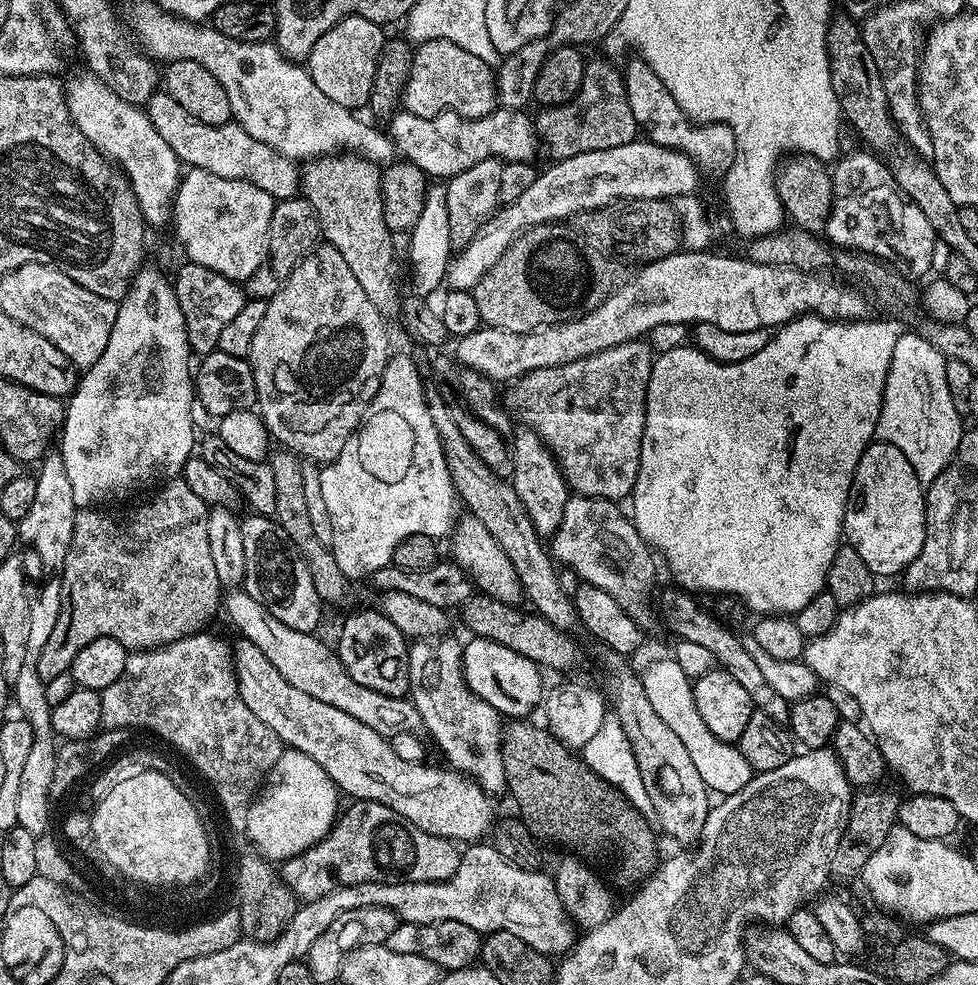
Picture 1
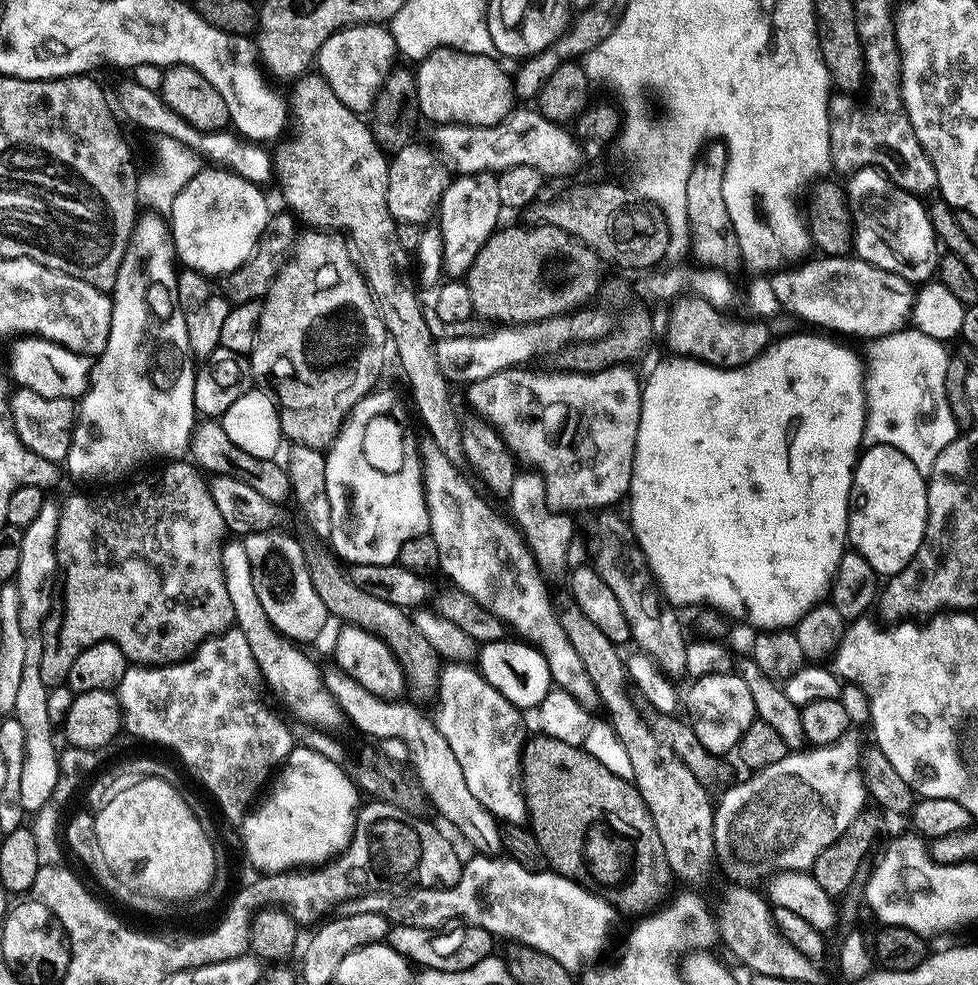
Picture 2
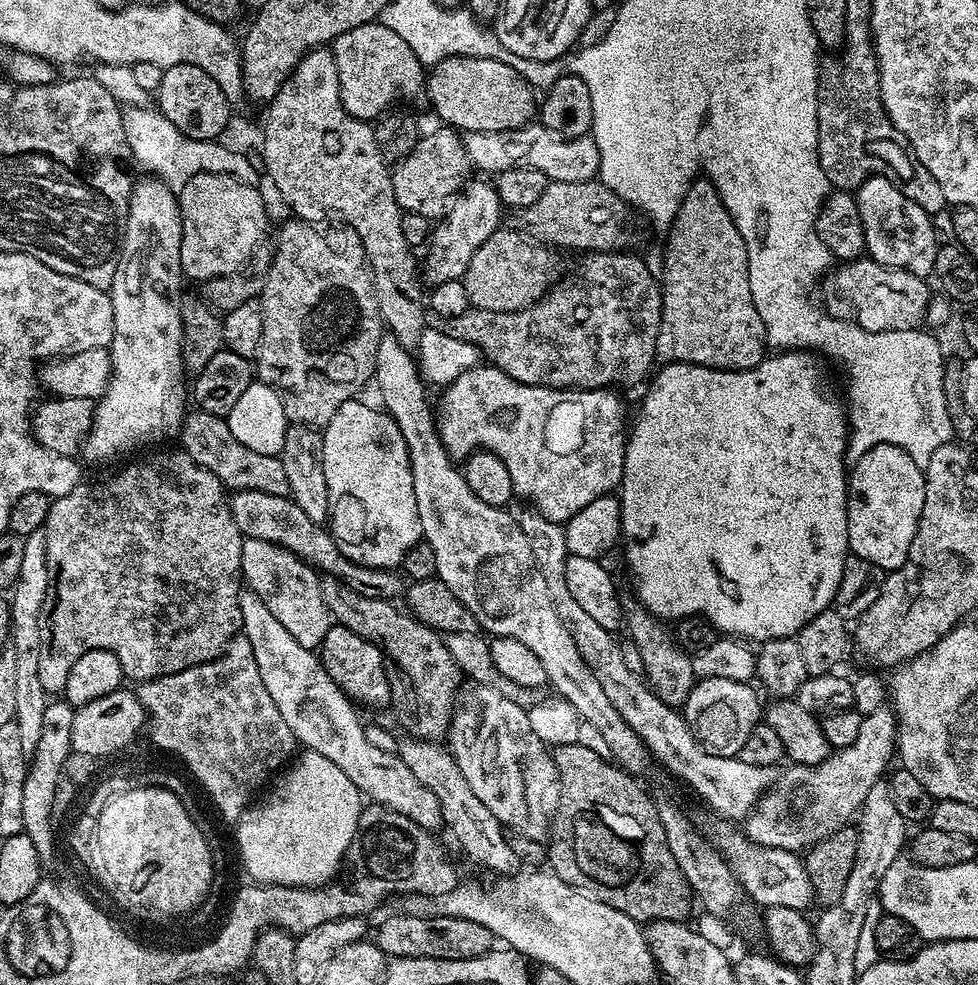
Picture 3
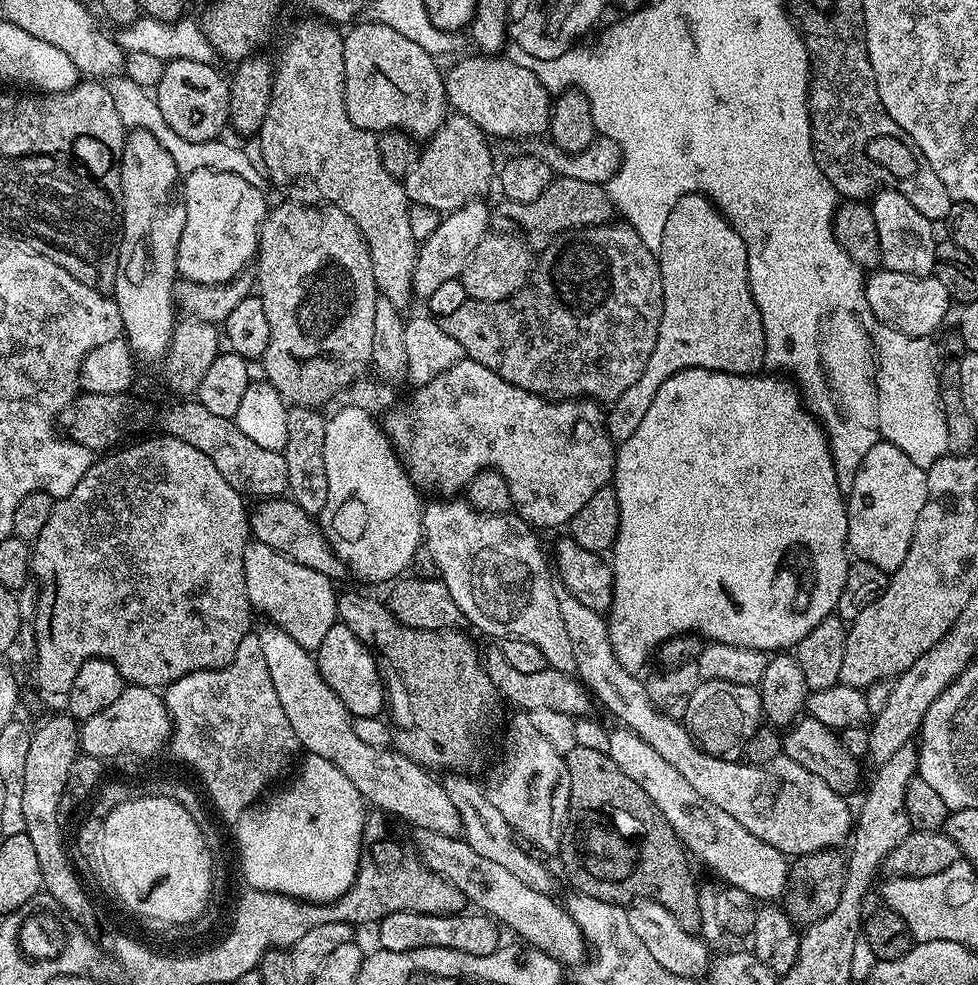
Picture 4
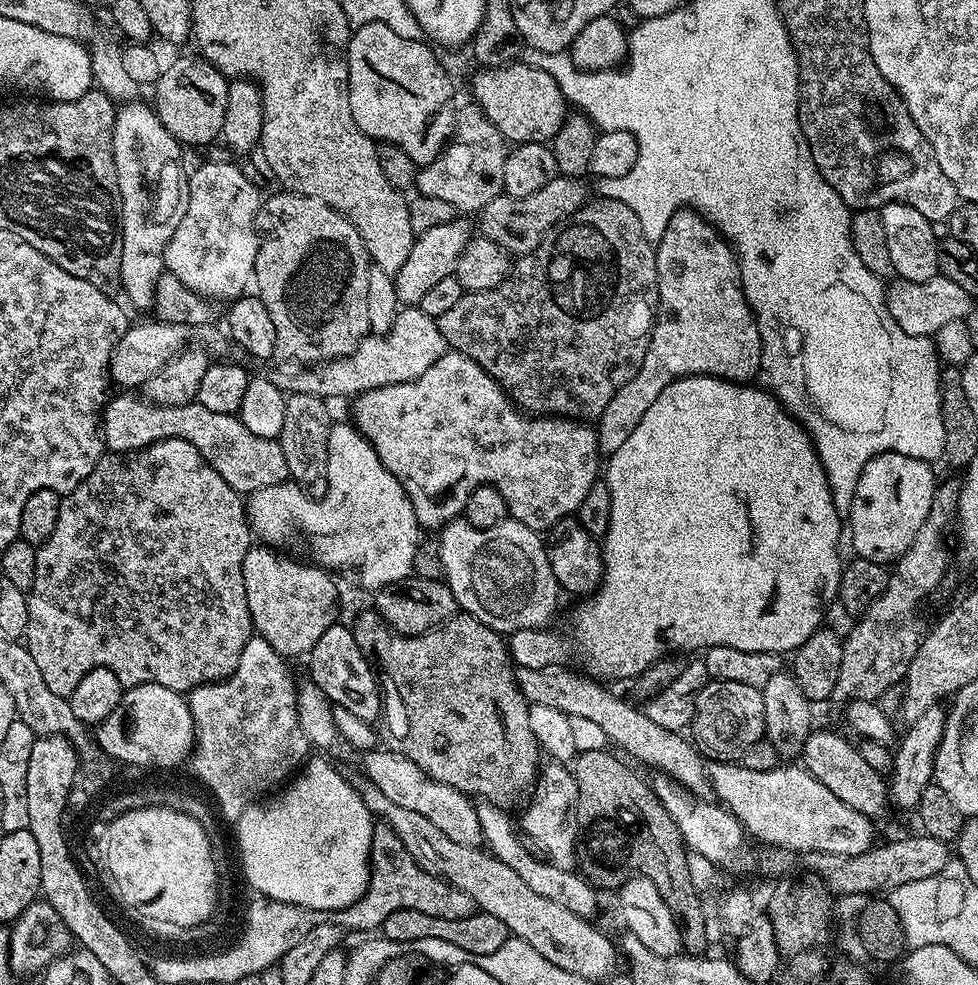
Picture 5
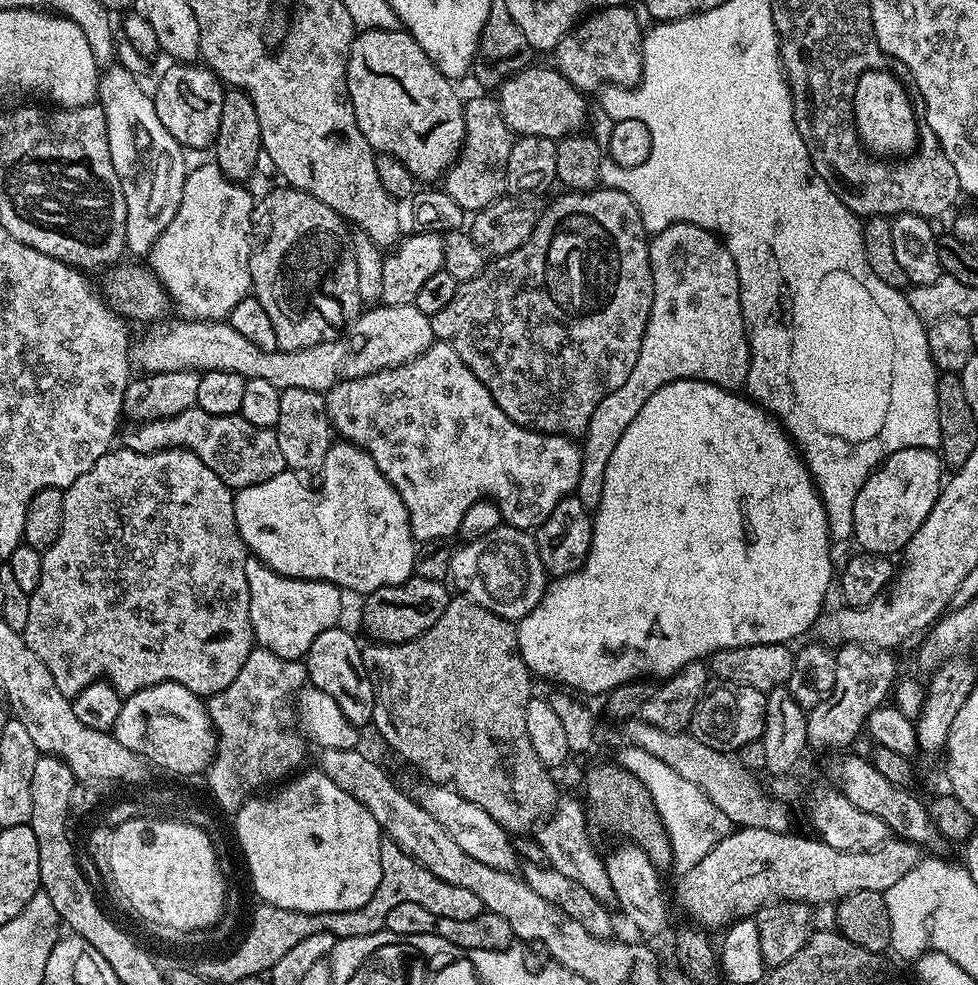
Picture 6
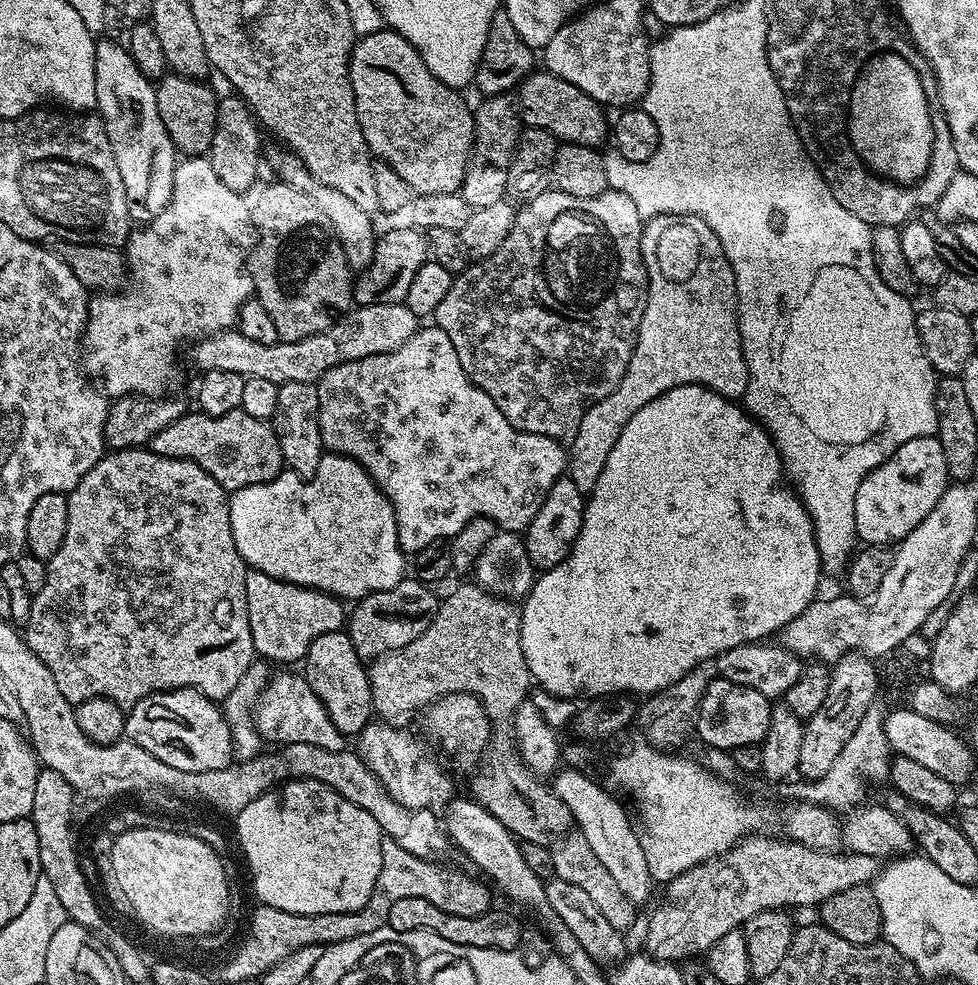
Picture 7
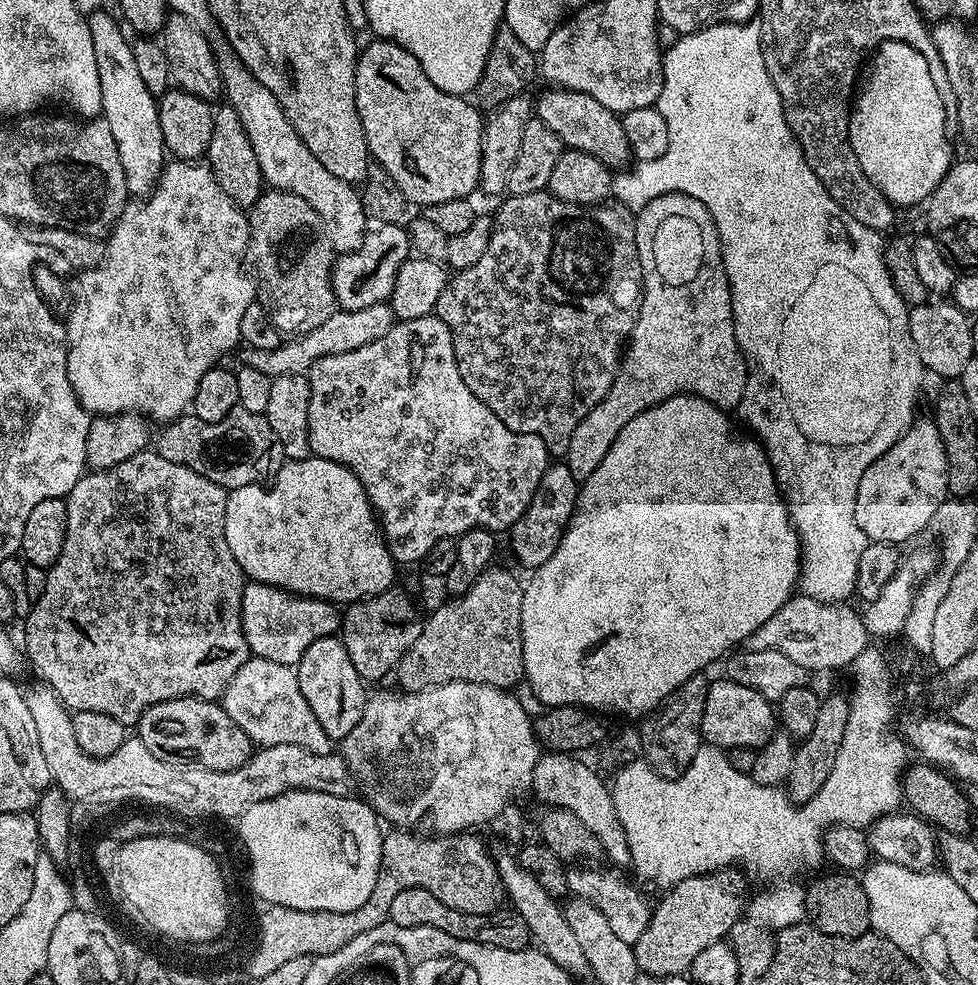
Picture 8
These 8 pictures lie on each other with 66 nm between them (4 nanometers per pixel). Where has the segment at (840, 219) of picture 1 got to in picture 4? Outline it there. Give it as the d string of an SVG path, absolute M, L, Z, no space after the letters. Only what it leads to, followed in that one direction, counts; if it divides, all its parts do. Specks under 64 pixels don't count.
M889 188L875 193L871 197L870 207L874 214L874 226L878 226L881 265L890 272L901 272L911 276L933 275L938 243L938 236L932 233L933 221L918 214L918 210L910 206L910 198Z

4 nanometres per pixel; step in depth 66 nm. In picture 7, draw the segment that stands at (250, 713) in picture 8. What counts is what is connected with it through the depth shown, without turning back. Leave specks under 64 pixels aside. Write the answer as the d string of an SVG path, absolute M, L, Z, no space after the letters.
M282 670L269 679L253 711L253 718L259 735L267 743L276 742L278 746L304 744L319 746L324 750L346 750L347 737L331 722L321 700L311 690L309 682L301 673L292 674Z

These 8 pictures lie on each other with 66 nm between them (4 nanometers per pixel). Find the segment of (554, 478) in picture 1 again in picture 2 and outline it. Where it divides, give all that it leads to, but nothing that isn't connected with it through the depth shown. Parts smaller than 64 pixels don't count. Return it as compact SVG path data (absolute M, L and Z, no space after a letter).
M528 470L517 473L508 495L508 502L510 502L511 519L522 532L525 544L535 557L540 575L550 584L563 577L565 579L569 567L568 546L575 535L573 517L549 507L547 485L543 477Z

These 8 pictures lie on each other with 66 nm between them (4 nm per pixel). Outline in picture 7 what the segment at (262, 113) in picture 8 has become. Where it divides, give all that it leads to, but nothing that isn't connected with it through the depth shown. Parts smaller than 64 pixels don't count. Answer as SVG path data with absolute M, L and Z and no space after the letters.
M287 150L279 151L272 152L269 156L267 153L267 167L269 164L280 175L277 177L283 183L302 190L307 196L314 198L314 202L318 202L318 207L322 210L322 214L326 214L326 218L330 218L330 222L336 231L336 237L342 242L346 258L353 269L363 270L370 267L378 239L378 235L373 228L373 217L369 213L364 212L362 206L357 206L354 202L350 202L350 198L346 198L346 194L341 194L330 186L318 183L310 174L310 170L306 170L306 166L297 156L292 155Z

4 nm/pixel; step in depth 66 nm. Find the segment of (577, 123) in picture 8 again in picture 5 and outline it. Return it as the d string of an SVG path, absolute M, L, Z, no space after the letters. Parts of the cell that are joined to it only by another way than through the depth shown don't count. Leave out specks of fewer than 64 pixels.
M523 62L504 64L500 68L492 68L492 74L482 74L477 71L478 94L486 104L485 114L490 114L490 122L503 134L505 141L517 144L548 144L558 134L562 122L570 114L570 105L564 99L562 90L558 90L558 82L546 70L538 70Z

